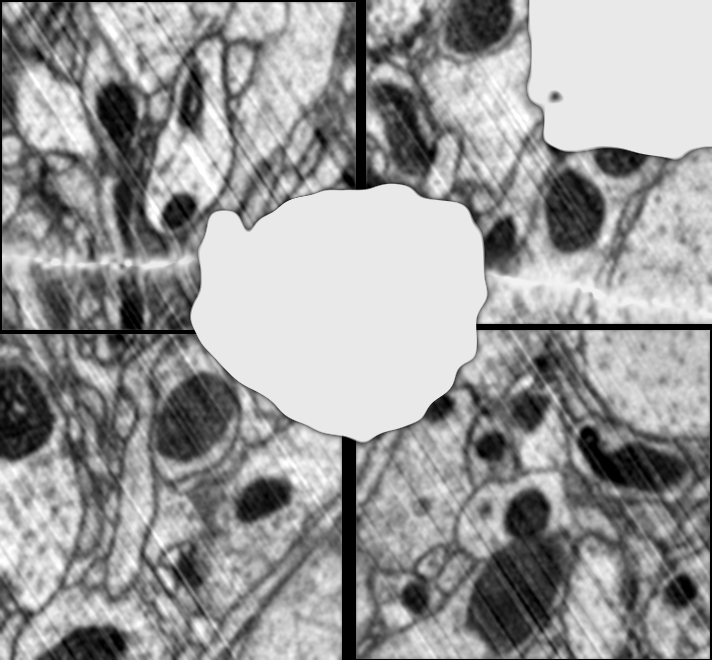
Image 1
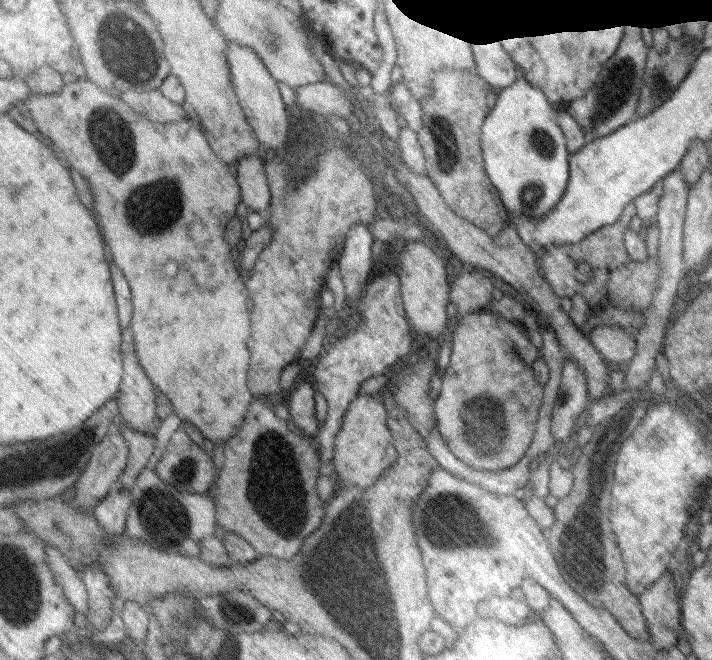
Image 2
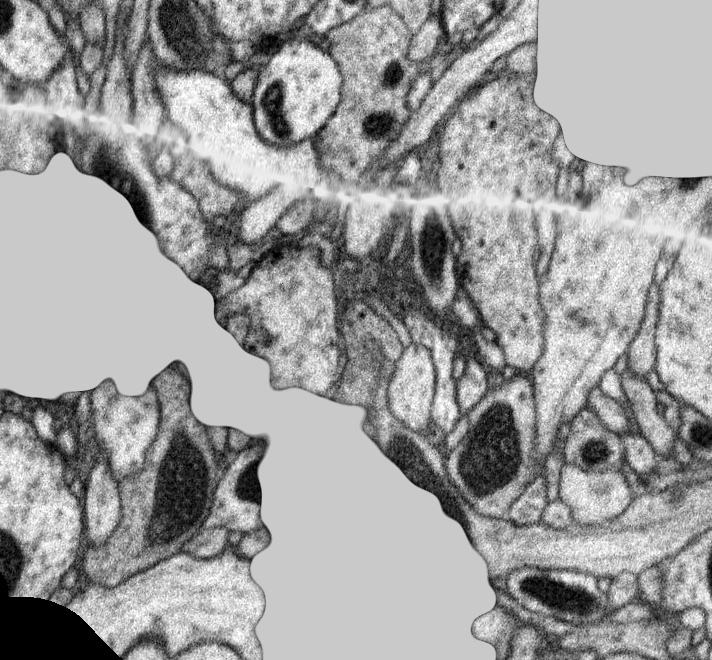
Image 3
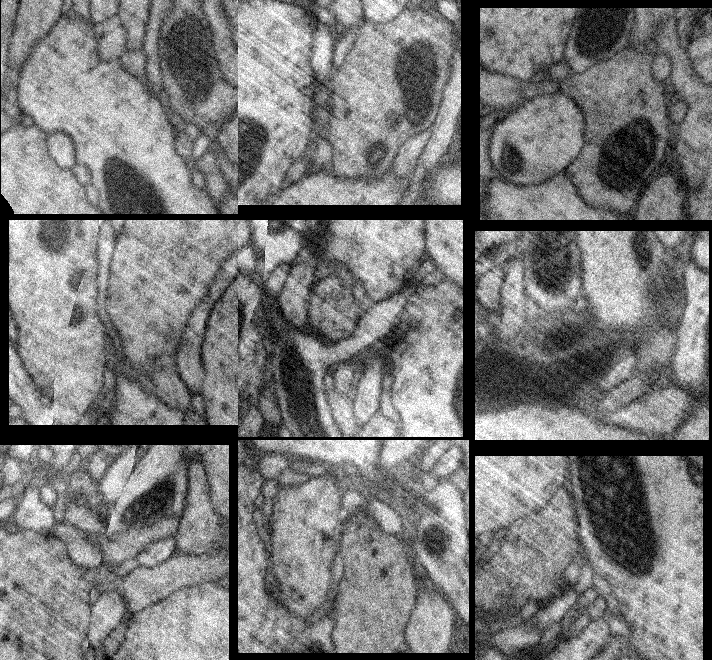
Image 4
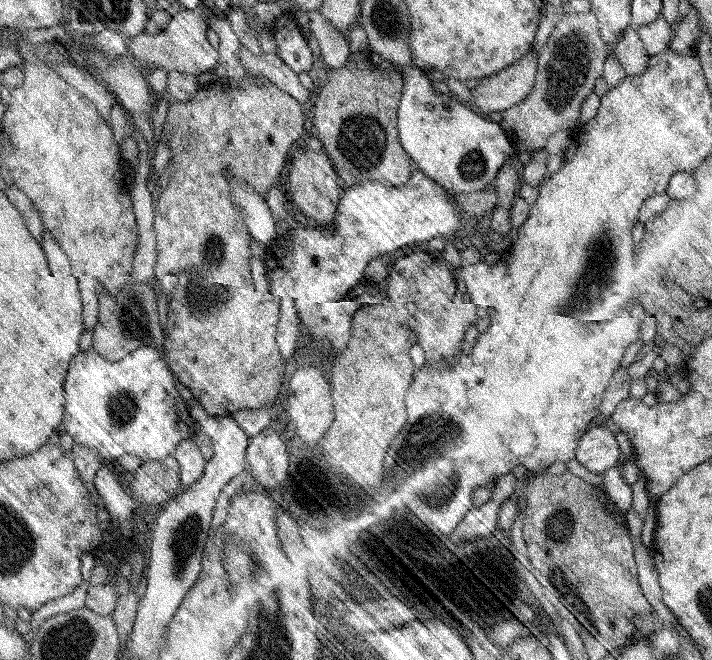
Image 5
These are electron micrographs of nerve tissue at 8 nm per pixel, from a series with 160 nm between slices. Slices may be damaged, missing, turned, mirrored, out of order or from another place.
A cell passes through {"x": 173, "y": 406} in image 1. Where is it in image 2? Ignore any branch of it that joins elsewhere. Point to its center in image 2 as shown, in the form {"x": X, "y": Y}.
{"x": 489, "y": 408}

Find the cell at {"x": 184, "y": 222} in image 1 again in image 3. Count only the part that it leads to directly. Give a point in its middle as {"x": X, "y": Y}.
{"x": 292, "y": 98}

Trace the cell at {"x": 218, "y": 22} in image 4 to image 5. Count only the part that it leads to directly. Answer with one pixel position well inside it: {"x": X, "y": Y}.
{"x": 501, "y": 92}

